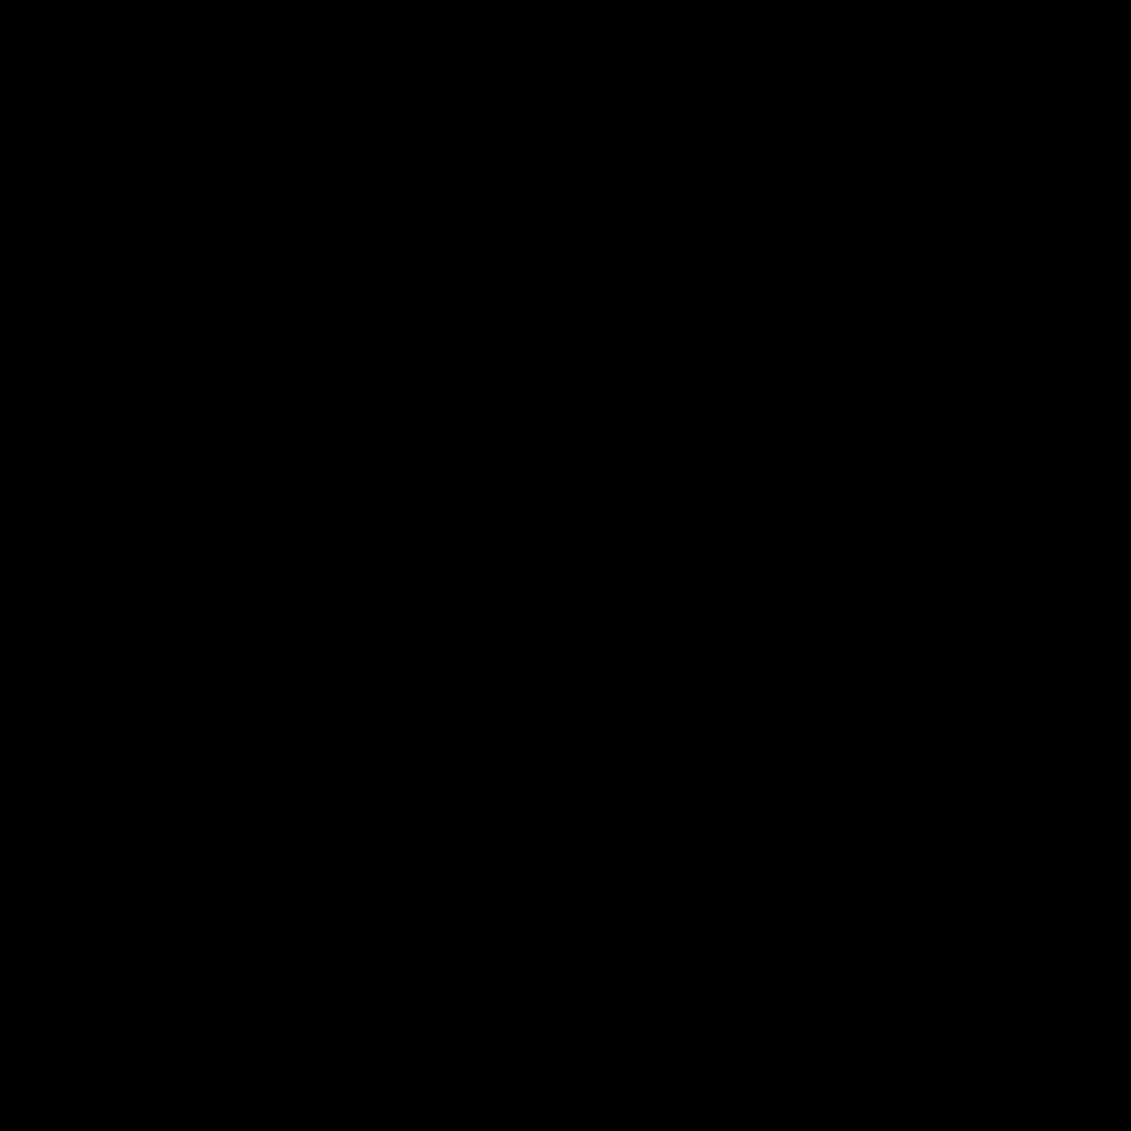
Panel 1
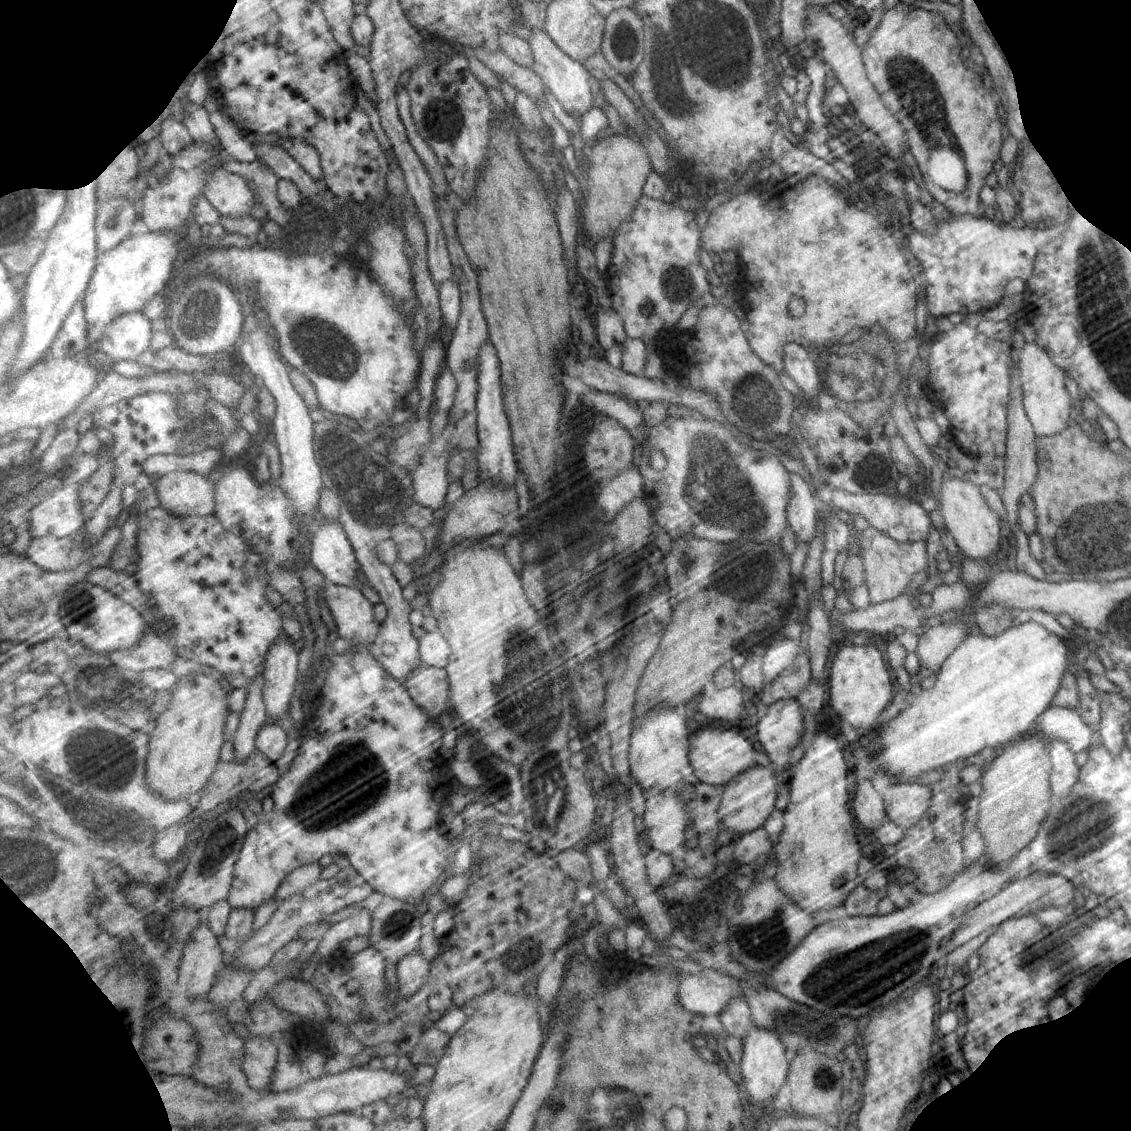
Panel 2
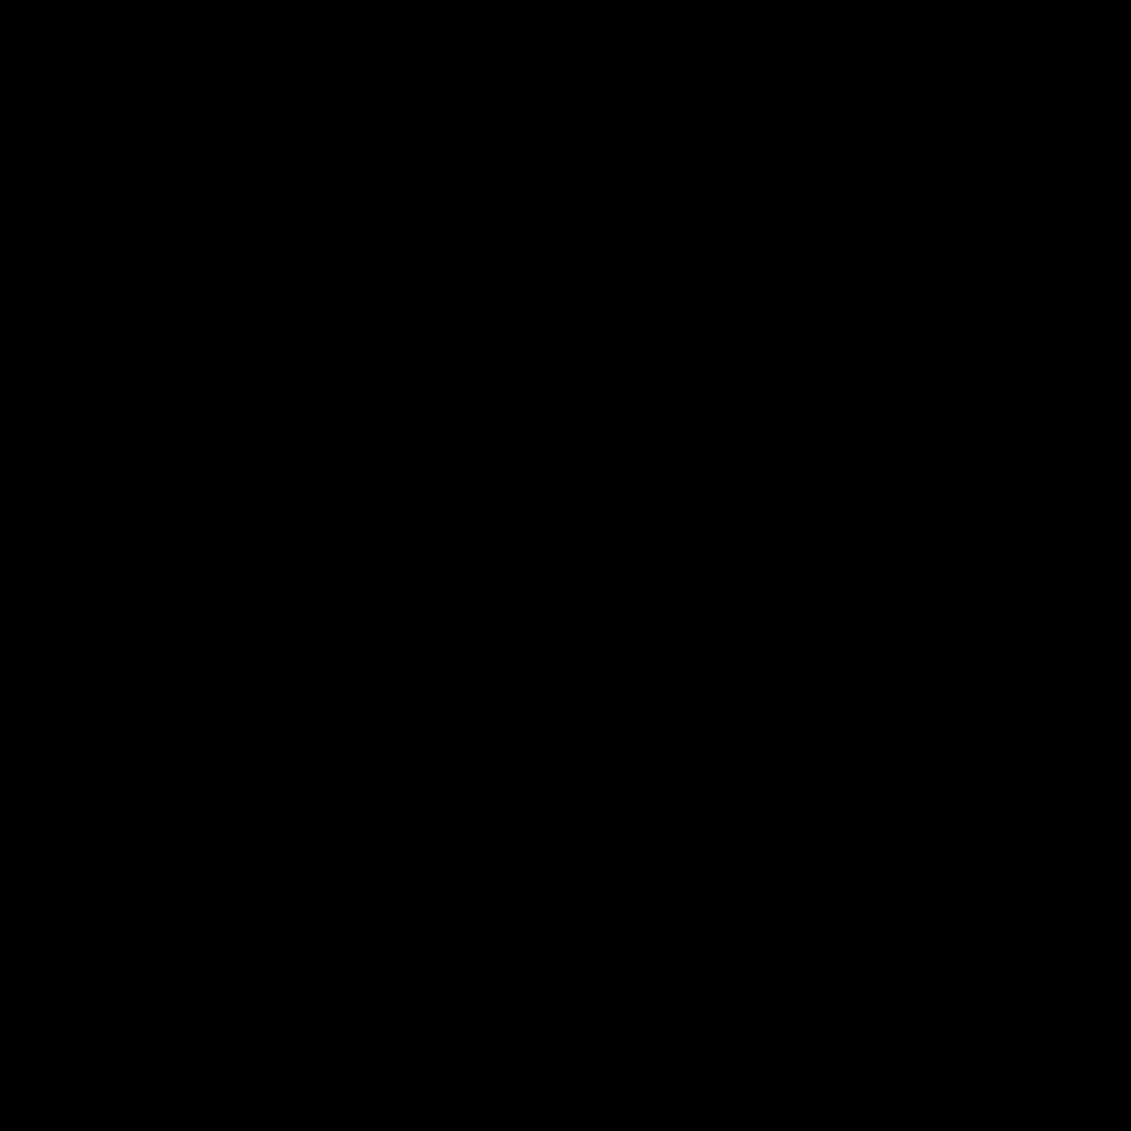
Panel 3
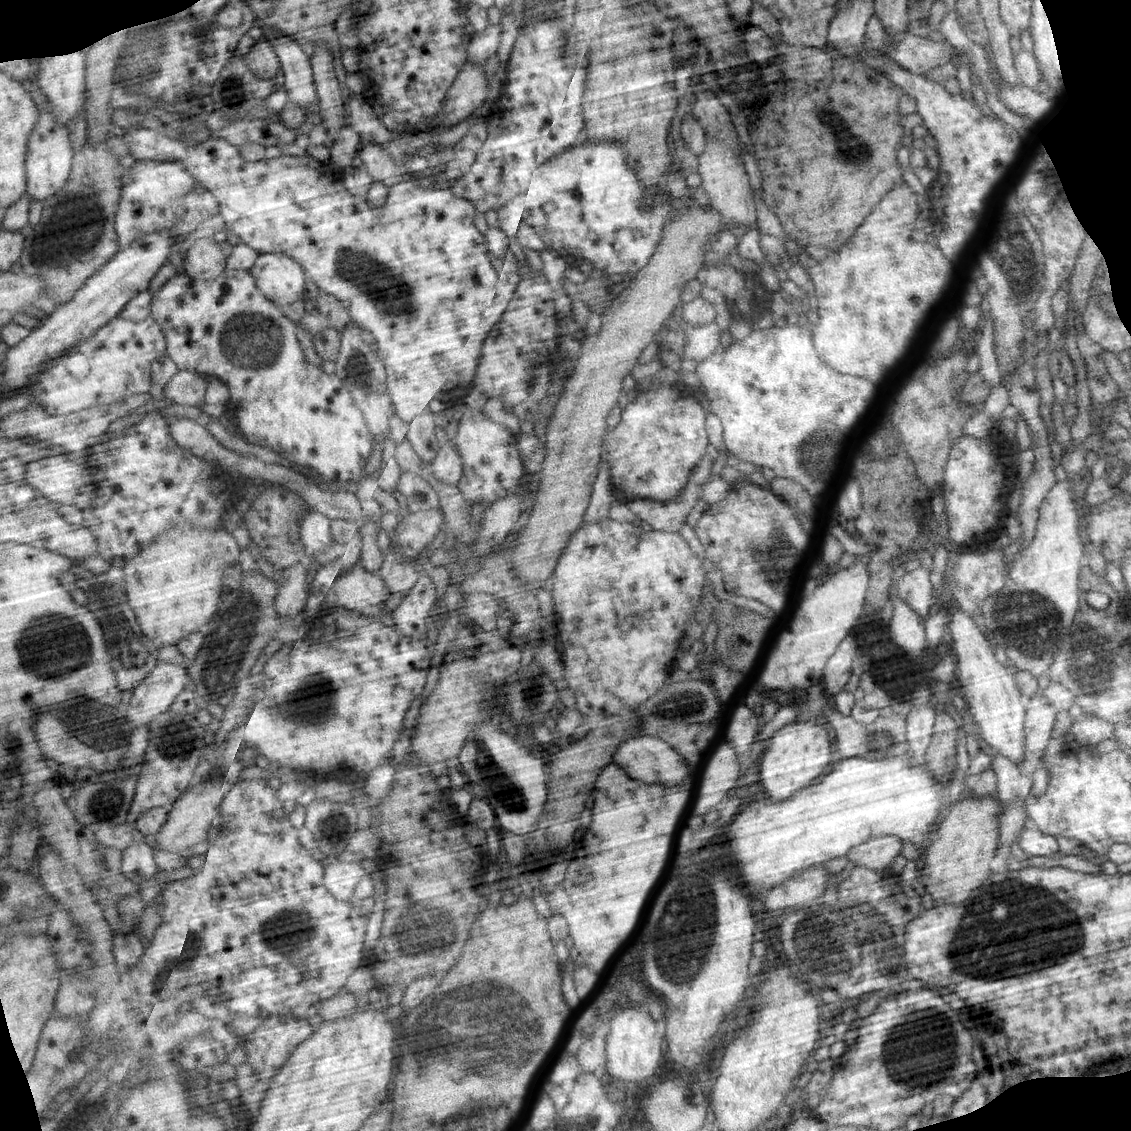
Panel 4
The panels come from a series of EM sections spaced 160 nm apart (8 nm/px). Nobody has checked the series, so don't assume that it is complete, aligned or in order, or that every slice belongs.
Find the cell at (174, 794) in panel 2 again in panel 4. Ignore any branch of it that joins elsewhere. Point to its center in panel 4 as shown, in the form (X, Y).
(175, 585)

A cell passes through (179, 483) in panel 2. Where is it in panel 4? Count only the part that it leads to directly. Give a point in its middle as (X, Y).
(189, 387)

